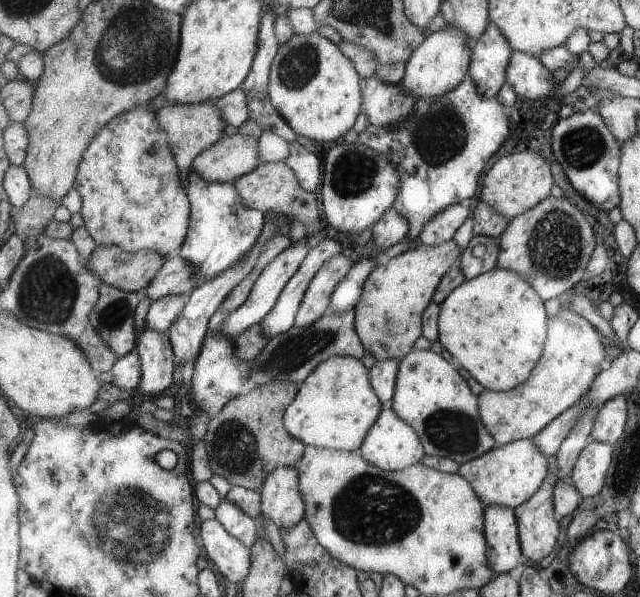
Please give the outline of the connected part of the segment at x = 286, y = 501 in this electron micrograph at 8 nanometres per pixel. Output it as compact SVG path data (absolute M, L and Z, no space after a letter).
M278 468L265 481L262 492L262 515L281 532L299 525L306 514L298 468Z

